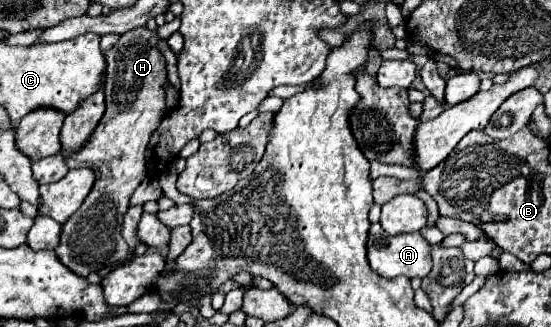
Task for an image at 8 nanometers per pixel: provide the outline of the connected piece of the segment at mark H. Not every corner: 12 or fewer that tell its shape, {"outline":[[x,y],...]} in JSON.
{"outline":[[157,32],[105,54],[105,114],[71,160],[95,186],[55,254],[79,276],[129,256],[129,198],[167,114]]}

